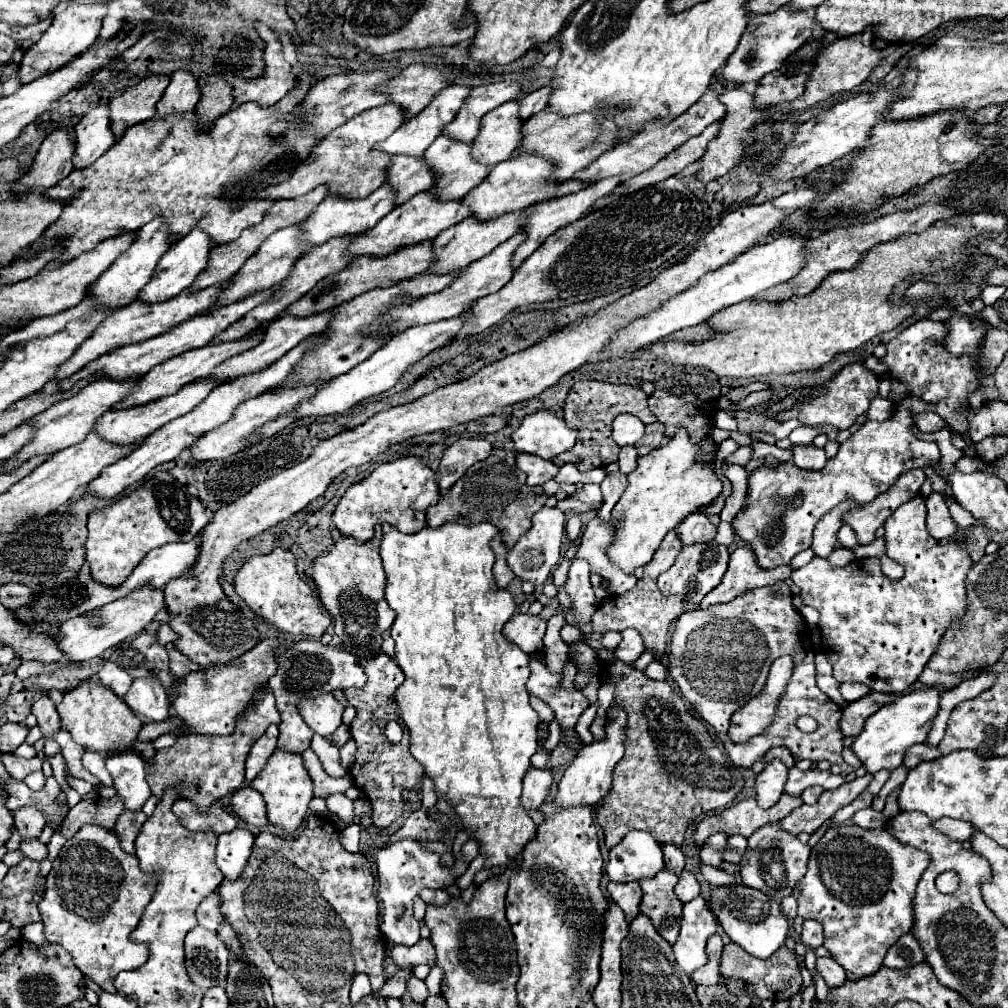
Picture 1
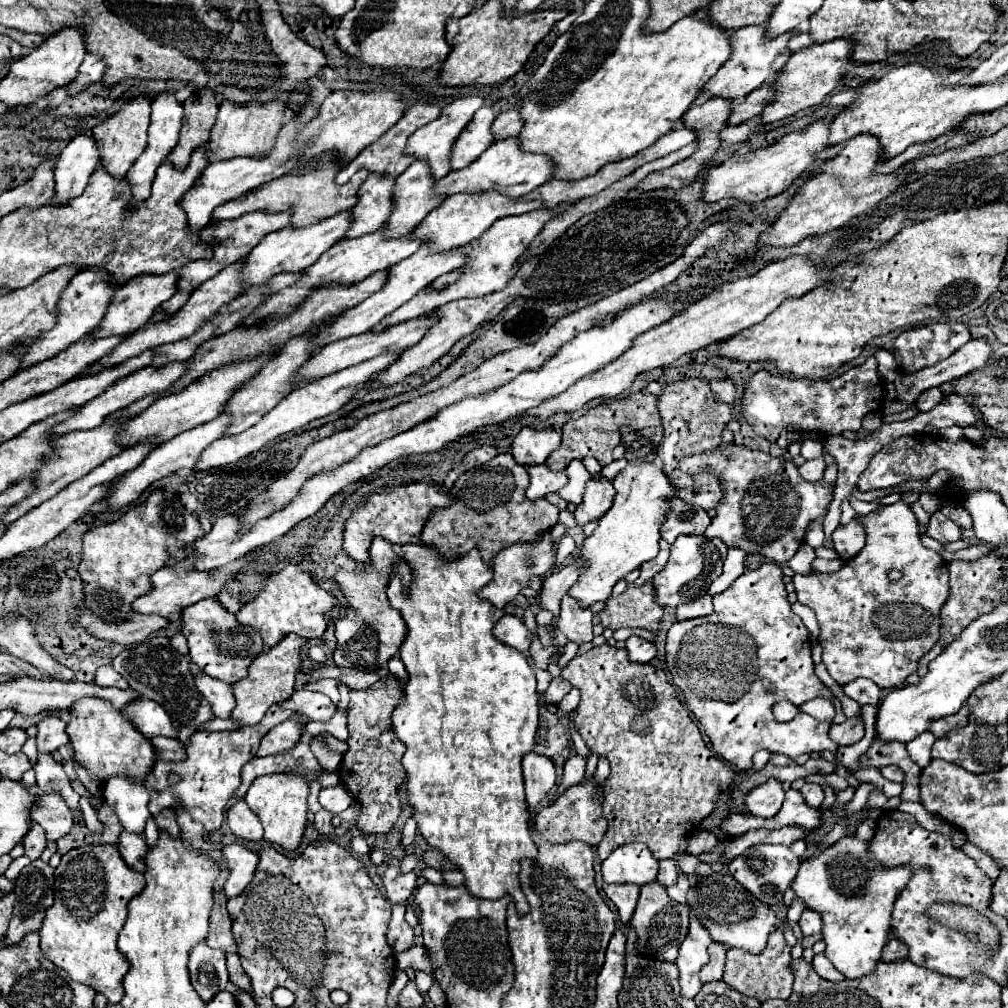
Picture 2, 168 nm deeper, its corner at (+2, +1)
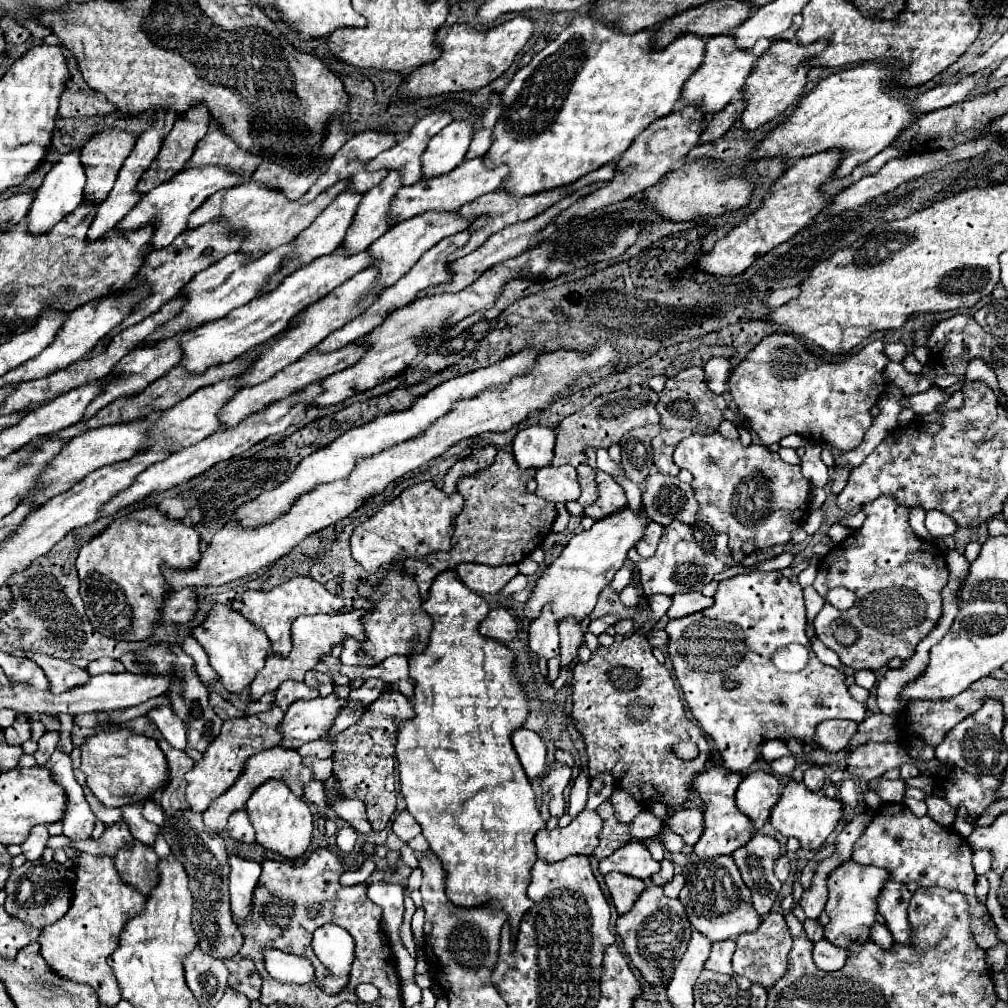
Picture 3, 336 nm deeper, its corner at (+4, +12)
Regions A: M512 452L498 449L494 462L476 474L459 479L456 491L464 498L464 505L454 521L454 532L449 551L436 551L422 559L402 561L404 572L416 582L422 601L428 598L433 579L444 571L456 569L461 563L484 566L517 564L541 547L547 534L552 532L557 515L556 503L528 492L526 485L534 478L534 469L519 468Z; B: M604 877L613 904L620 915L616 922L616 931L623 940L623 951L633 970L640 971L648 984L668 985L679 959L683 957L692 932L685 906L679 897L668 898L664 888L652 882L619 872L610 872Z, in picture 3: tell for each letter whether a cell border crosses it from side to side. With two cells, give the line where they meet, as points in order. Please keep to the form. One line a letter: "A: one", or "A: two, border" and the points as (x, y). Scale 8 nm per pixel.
A: one
B: two, border (647, 882), (631, 907), (620, 915)

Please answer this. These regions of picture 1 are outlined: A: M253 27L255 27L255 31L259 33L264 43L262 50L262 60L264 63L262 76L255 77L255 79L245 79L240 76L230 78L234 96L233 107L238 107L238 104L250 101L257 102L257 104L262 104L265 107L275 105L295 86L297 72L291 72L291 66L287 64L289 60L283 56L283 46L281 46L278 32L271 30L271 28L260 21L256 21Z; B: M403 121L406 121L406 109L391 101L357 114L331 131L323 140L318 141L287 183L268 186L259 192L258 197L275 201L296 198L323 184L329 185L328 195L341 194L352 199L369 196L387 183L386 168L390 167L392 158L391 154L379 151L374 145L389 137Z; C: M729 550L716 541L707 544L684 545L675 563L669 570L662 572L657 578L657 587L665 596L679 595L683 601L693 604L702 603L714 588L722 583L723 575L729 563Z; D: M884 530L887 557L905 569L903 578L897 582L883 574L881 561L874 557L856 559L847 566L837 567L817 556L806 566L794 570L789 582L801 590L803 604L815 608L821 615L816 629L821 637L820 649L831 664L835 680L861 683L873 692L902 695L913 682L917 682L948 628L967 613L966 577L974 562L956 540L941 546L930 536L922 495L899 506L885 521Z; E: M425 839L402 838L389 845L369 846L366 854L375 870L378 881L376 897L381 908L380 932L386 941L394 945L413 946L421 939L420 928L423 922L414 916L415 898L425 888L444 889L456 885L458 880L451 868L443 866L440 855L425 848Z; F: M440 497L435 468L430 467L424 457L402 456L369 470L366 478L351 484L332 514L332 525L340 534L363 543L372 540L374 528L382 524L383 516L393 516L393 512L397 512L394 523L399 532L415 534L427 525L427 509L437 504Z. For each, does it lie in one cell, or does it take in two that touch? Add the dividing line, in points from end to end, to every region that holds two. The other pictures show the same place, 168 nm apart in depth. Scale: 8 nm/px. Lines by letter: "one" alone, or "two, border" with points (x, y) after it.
A: one
B: one
C: one
D: one
E: one
F: one

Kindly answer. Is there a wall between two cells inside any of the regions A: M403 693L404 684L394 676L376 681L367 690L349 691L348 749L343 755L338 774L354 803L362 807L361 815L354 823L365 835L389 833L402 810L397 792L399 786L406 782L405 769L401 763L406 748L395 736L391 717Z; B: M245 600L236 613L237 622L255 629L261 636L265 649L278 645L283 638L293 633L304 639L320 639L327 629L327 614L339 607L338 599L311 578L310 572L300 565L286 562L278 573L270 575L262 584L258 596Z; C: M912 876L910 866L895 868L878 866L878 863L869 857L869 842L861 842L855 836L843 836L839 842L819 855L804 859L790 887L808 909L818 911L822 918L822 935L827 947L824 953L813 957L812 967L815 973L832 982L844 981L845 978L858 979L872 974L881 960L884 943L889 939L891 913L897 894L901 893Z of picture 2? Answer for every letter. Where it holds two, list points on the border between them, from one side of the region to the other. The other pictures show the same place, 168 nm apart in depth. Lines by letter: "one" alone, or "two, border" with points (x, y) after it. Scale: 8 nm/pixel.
A: one
B: one
C: two, border (824, 953), (828, 960), (845, 977)

